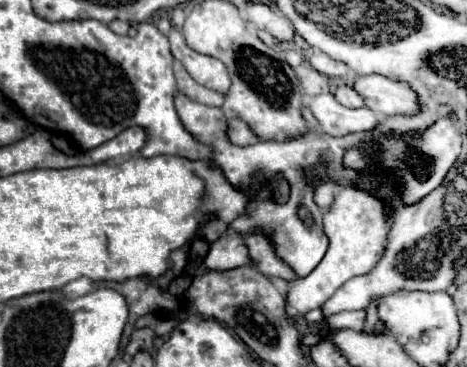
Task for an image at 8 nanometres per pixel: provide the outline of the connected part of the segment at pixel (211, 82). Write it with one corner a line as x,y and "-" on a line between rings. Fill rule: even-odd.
171,28
167,38
169,38
169,44
171,44
173,58
177,58
185,66
185,70
191,74
191,78
195,82
199,82
205,88
223,92
223,94
229,90
231,78
229,78
229,72
227,72
227,68
221,60
191,50
187,46
183,34
177,28

